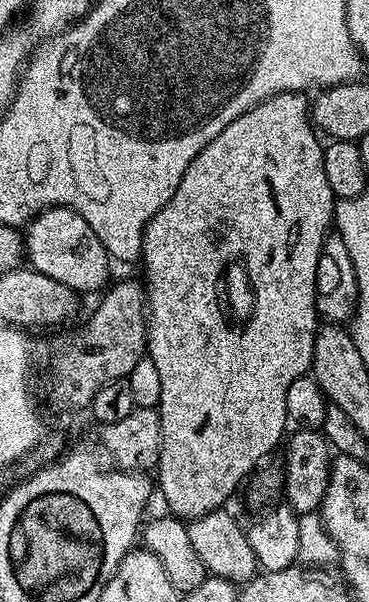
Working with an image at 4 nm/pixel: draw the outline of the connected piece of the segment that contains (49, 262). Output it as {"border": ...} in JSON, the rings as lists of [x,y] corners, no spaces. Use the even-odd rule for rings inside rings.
{"border":[[[53,206],[31,219],[25,230],[25,258],[30,269],[41,272],[76,292],[102,291],[112,281],[111,255],[101,240],[97,240],[97,232],[93,232],[86,220],[70,206]]]}

